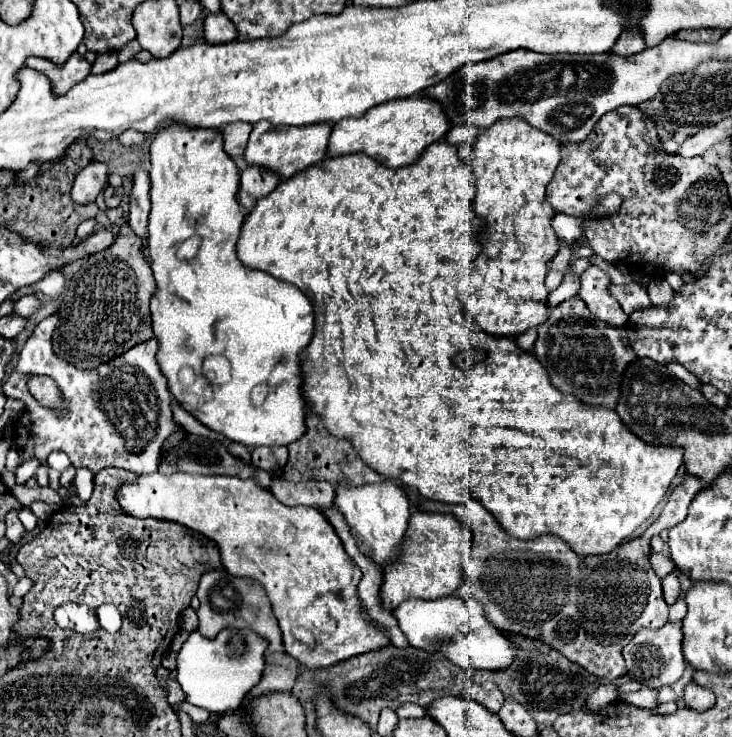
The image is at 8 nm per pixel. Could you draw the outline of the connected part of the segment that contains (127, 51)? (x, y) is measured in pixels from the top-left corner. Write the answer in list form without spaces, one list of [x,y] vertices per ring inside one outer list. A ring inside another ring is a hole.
[[[136,39],[126,44],[122,49],[117,51],[118,62],[123,63],[127,60],[134,59],[135,54],[141,51],[141,46]]]

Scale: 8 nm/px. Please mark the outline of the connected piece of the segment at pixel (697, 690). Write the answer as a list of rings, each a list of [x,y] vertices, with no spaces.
[[[689,682],[685,686],[683,702],[687,708],[693,708],[697,712],[705,712],[711,706],[715,706],[715,694],[711,690],[705,690],[703,686],[697,686],[695,682]]]

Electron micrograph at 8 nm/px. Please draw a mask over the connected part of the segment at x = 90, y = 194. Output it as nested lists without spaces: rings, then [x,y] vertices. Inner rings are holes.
[[[91,162],[77,174],[71,190],[75,202],[93,202],[107,184],[107,164]]]

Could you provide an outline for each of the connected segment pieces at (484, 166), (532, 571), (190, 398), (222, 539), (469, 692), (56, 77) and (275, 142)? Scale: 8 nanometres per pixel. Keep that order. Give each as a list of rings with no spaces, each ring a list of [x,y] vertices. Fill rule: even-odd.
[[[501,118],[479,134],[469,158],[475,176],[475,212],[485,220],[483,250],[459,288],[477,288],[461,296],[465,316],[485,334],[515,338],[549,318],[545,276],[549,262],[561,248],[551,226],[557,214],[545,200],[545,188],[561,158],[561,142],[529,126],[523,118]]]
[[[685,476],[685,480],[671,492],[663,512],[659,518],[635,540],[621,542],[613,552],[605,556],[579,556],[571,550],[571,546],[561,540],[559,536],[543,534],[535,540],[517,540],[511,538],[493,518],[489,510],[481,506],[477,500],[469,500],[465,504],[435,504],[425,502],[423,510],[435,510],[435,512],[451,512],[459,520],[463,520],[473,530],[473,556],[481,562],[487,562],[487,578],[465,578],[459,588],[459,596],[465,600],[468,597],[475,598],[483,604],[485,614],[493,626],[497,626],[503,632],[511,634],[523,634],[527,638],[539,638],[541,642],[549,644],[553,650],[561,652],[565,658],[571,658],[571,662],[583,666],[589,674],[595,674],[599,678],[615,680],[621,676],[627,676],[625,660],[621,656],[621,650],[631,642],[631,638],[641,628],[657,630],[667,624],[667,604],[663,600],[661,582],[657,574],[653,574],[653,568],[649,564],[649,540],[653,534],[659,534],[665,528],[677,526],[687,516],[689,502],[695,498],[695,494],[703,488],[699,478]]]
[[[169,122],[165,128],[157,130],[157,134],[153,136],[153,142],[149,146],[149,160],[151,160],[151,214],[149,214],[149,242],[147,242],[147,248],[149,248],[149,254],[153,258],[153,278],[155,278],[155,284],[157,284],[157,292],[153,296],[153,302],[151,302],[151,316],[153,316],[153,332],[155,332],[155,338],[159,340],[159,352],[157,352],[157,360],[159,360],[159,366],[163,370],[163,374],[167,374],[167,380],[169,380],[169,390],[171,394],[175,396],[175,400],[187,410],[191,412],[199,422],[203,422],[207,428],[215,430],[215,432],[221,432],[223,436],[227,436],[229,440],[233,442],[239,442],[239,444],[245,444],[247,448],[257,448],[257,446],[289,446],[291,442],[299,440],[307,426],[305,426],[305,410],[307,410],[307,402],[303,398],[303,370],[301,370],[301,356],[305,354],[305,348],[309,346],[311,338],[313,338],[313,324],[315,324],[315,316],[313,316],[313,306],[309,302],[309,298],[293,284],[287,284],[287,282],[281,282],[273,276],[269,276],[267,272],[261,272],[261,270],[253,270],[253,268],[247,268],[241,264],[241,260],[237,258],[237,240],[239,240],[239,232],[241,232],[241,222],[243,222],[243,214],[241,214],[241,208],[239,208],[239,202],[237,202],[237,192],[239,192],[239,168],[237,164],[225,154],[223,150],[223,136],[219,130],[201,130],[201,128],[191,128],[191,126],[181,126],[181,122]],[[191,236],[199,236],[201,238],[201,246],[199,246],[199,252],[195,258],[191,260],[179,260],[177,258],[177,250],[179,246],[191,238]],[[211,354],[223,354],[229,358],[231,362],[231,380],[223,386],[213,386],[205,380],[205,376],[201,374],[201,362],[205,356],[211,356]],[[185,366],[191,366],[193,372],[195,372],[195,384],[183,388],[179,384],[179,370],[185,368]],[[257,384],[265,384],[267,386],[267,396],[265,400],[255,406],[251,402],[251,390],[257,386]]]
[[[153,472],[125,478],[119,484],[117,500],[123,514],[177,522],[215,540],[223,566],[231,576],[253,578],[265,588],[283,634],[285,654],[305,668],[327,668],[391,644],[385,632],[361,616],[363,604],[357,596],[361,570],[345,552],[329,520],[315,508],[289,508],[253,480],[183,472]],[[295,628],[309,630],[315,646],[309,648],[299,642],[293,636]]]
[[[485,682],[485,684],[473,684],[471,688],[467,688],[463,692],[465,698],[473,700],[473,702],[479,702],[481,706],[485,706],[489,712],[499,712],[501,706],[503,706],[503,694],[497,690],[497,686],[493,686],[491,682]]]
[[[73,54],[73,58],[69,58],[69,62],[65,62],[65,66],[61,66],[61,70],[57,70],[57,66],[45,62],[43,58],[29,58],[27,66],[45,74],[57,96],[65,94],[69,88],[73,88],[75,84],[85,80],[91,72],[91,64],[79,54]]]
[[[257,122],[253,126],[247,150],[243,154],[245,164],[267,166],[269,170],[277,172],[281,178],[289,178],[309,168],[311,164],[317,164],[327,158],[327,144],[329,144],[331,130],[333,130],[333,124],[291,128],[291,126],[273,126],[271,122]]]

